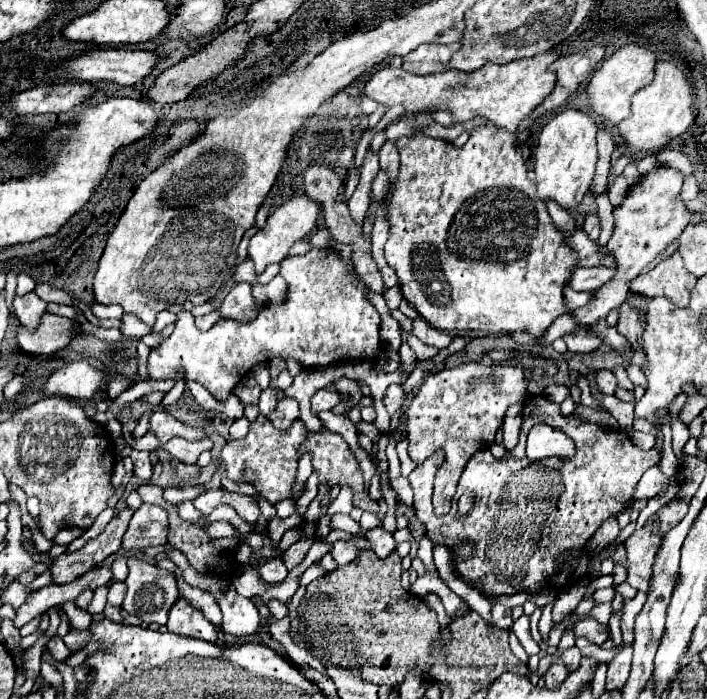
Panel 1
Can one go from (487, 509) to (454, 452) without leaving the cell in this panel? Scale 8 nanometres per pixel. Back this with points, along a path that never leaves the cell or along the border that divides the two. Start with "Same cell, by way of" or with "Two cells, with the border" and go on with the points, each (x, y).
Two cells, with the border (445, 515), (450, 512), (459, 478), (467, 462), (479, 450), (488, 450)

